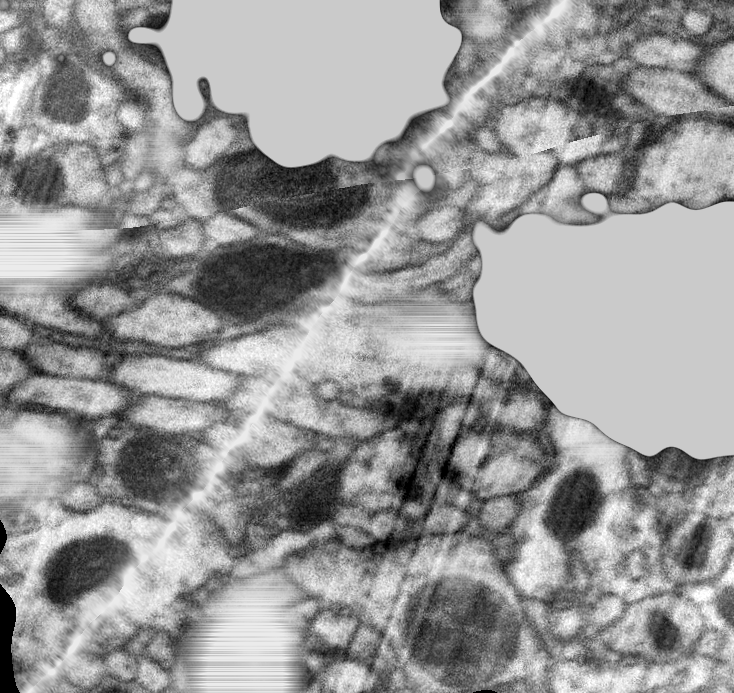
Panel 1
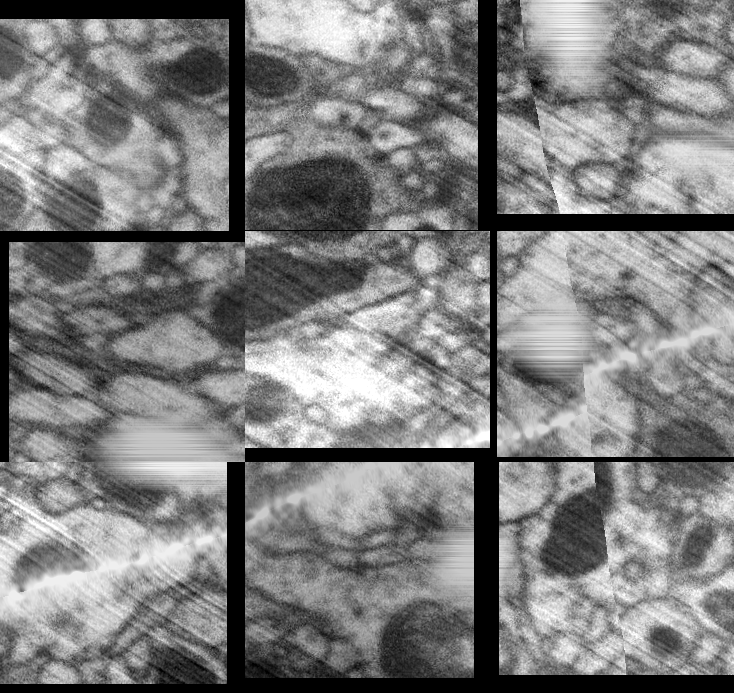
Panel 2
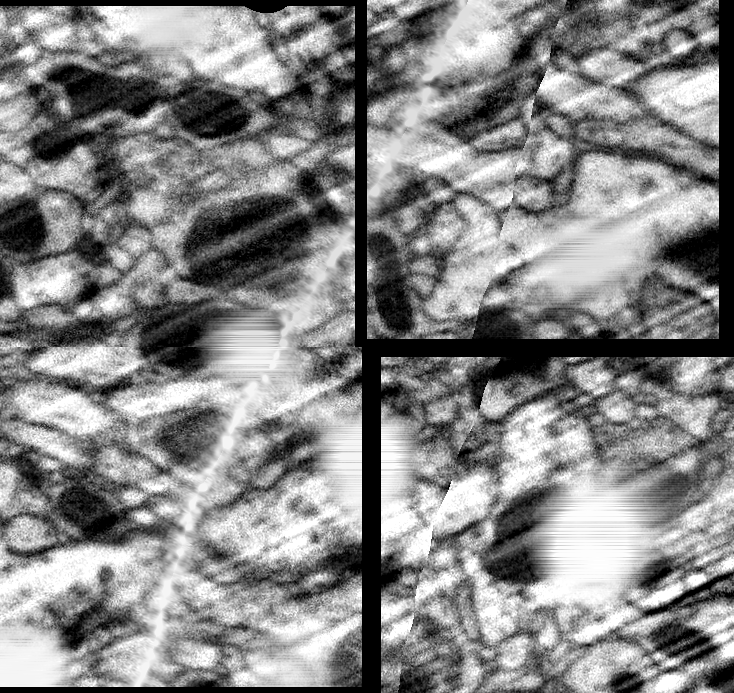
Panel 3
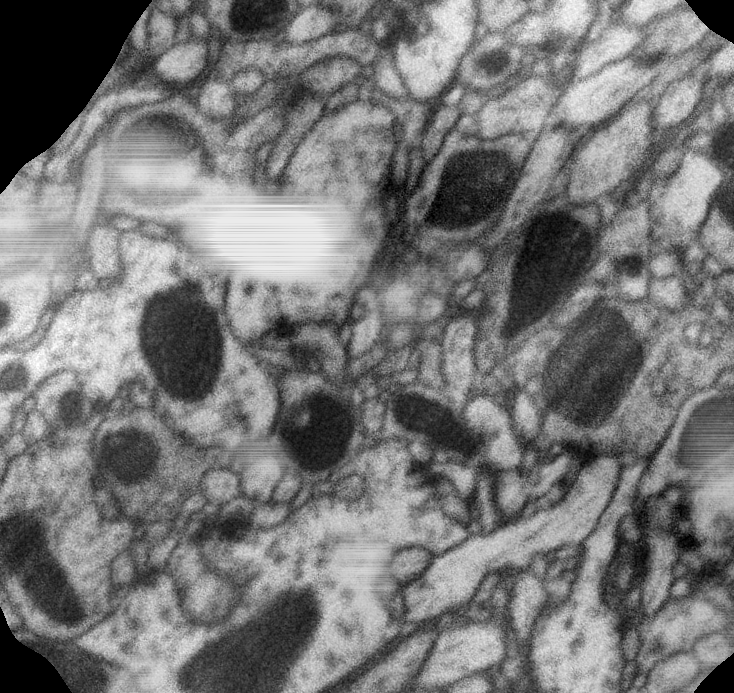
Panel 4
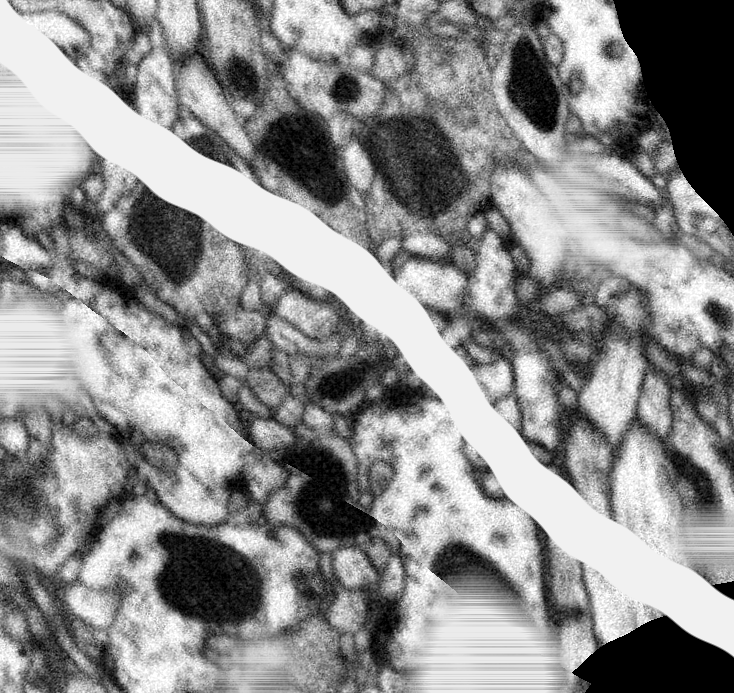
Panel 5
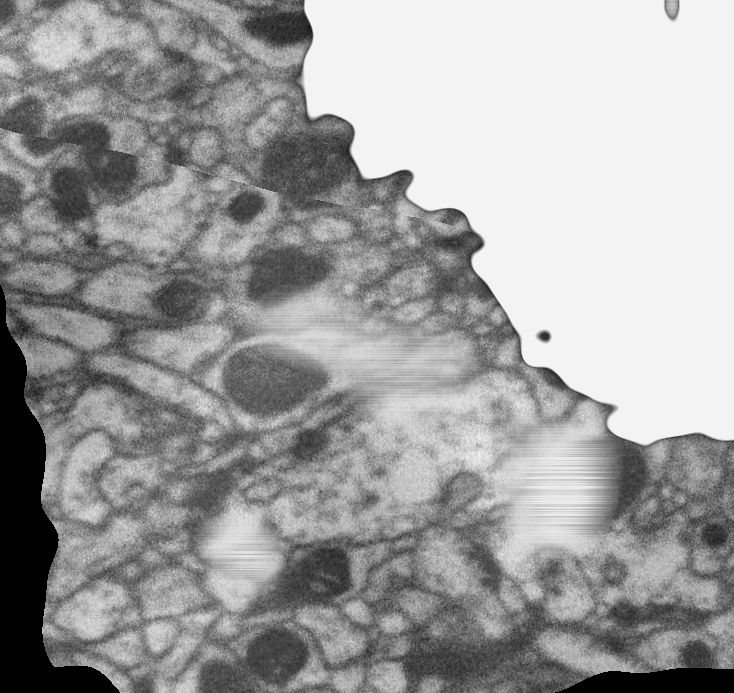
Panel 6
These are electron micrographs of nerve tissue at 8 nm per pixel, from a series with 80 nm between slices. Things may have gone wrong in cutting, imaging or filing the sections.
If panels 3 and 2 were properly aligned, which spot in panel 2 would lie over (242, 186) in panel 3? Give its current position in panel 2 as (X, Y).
(302, 151)

